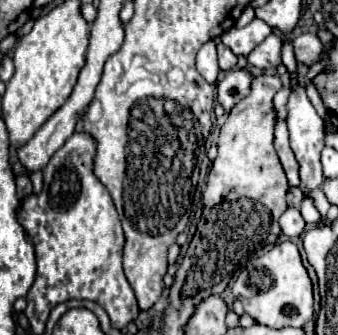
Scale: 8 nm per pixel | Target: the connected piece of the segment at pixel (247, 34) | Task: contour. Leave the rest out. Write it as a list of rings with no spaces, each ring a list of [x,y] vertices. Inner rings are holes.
[[[253,18],[245,28],[231,28],[227,32],[223,32],[221,42],[225,46],[229,46],[237,56],[243,54],[247,56],[259,42],[263,42],[269,34],[273,32],[273,28],[269,24],[265,24],[259,18]]]

